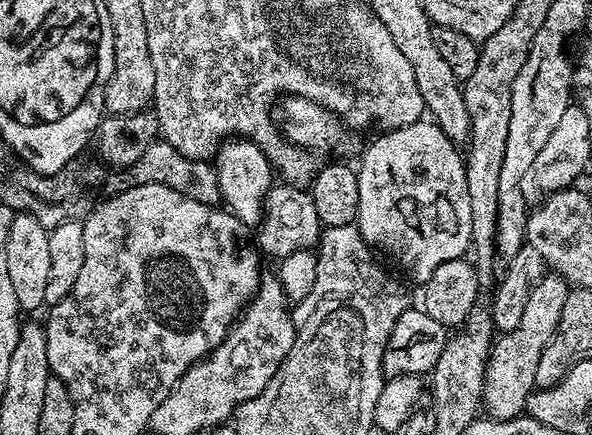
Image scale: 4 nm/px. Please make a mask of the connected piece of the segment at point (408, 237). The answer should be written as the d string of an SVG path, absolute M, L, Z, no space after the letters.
M419 120L408 126L400 126L397 130L382 132L382 135L367 148L366 155L362 158L362 167L359 165L356 173L358 175L358 216L356 225L360 236L370 247L377 248L379 251L382 249L384 253L391 254L418 281L418 284L425 284L432 276L432 272L436 272L436 268L440 268L440 264L448 264L448 260L456 260L463 257L471 249L472 212L468 208L468 196L466 195L464 158L460 153L459 147L448 140L448 136L438 127L437 122L433 120Z

